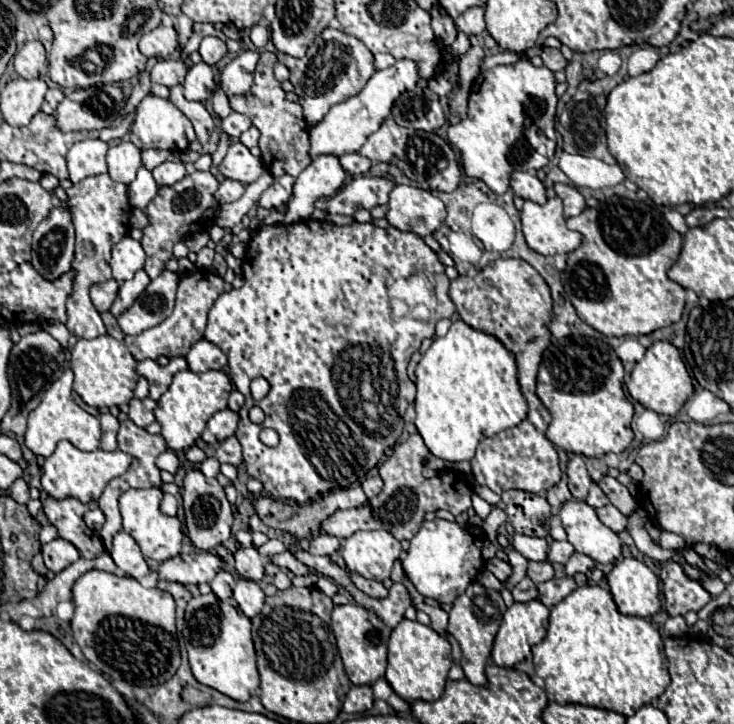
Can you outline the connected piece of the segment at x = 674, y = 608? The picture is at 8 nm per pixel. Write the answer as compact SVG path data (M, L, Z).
M676 561L660 563L660 581L664 607L670 617L686 615L688 611L700 611L712 599L702 583L698 579L690 579Z

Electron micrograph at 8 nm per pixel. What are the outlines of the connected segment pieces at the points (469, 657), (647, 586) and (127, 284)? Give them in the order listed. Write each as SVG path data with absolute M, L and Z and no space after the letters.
M478 581L470 583L468 589L454 601L450 613L448 613L448 633L452 633L456 637L456 641L462 647L462 669L466 673L466 679L472 685L484 685L486 683L486 675L484 675L484 667L490 659L490 651L492 651L492 643L496 637L496 631L500 627L502 615L506 611L506 605L500 597L498 591L488 589L484 585L480 585Z
M618 559L606 581L620 613L650 619L660 611L658 577L638 559Z
M140 269L130 281L124 281L124 283L120 285L118 297L116 297L116 301L112 303L112 309L110 309L110 311L118 317L120 311L126 311L126 309L136 301L136 297L146 289L148 283L150 283L150 277L146 275L144 269Z

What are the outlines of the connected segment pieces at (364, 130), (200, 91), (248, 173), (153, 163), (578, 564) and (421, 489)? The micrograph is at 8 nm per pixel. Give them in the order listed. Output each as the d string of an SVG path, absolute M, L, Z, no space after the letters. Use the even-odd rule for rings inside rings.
M400 59L392 67L376 71L358 95L330 107L326 117L316 127L310 129L310 157L314 159L322 153L330 153L336 157L344 153L356 153L364 145L366 137L374 133L382 125L382 121L390 115L394 99L398 99L400 93L404 91L414 90L416 81L418 81L418 67L410 59Z
M206 63L192 65L186 73L186 79L184 79L182 87L184 87L184 97L186 99L206 101L212 95L214 87L216 87L214 73L212 73L210 65L206 65Z
M242 143L230 145L230 149L228 149L228 153L226 153L226 157L218 169L224 177L236 179L244 185L254 183L266 171L262 159L254 157Z
M146 149L146 151L142 151L142 165L146 167L146 169L154 169L154 167L158 167L160 163L164 163L164 161L178 161L180 159L180 155L178 153L172 153L172 151L160 151L160 149Z
M574 553L572 557L570 557L570 561L564 565L564 573L568 575L568 577L572 577L574 573L578 573L578 571L582 571L582 573L586 573L588 571L588 567L584 565L586 561L584 561L584 557L580 555L580 553Z
M396 443L392 449L392 455L378 467L380 477L384 481L382 493L368 499L358 509L346 509L346 511L338 509L336 513L332 513L326 521L320 523L320 535L334 535L338 539L346 539L356 531L384 529L390 535L394 535L398 541L402 541L402 539L412 539L412 535L416 535L416 531L422 525L424 513L428 513L428 511L446 509L452 515L458 515L472 507L472 501L470 501L472 491L462 479L456 479L456 475L452 475L452 473L444 473L440 477L426 479L424 475L420 475L422 461L424 461L424 457L420 457L420 453L408 453L406 457L402 453L402 457L400 457L398 443Z

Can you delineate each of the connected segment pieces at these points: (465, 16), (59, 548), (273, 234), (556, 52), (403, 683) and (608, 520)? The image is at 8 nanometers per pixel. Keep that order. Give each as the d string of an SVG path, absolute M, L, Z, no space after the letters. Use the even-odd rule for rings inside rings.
M470 7L470 9L466 9L456 19L456 25L466 35L480 35L486 29L486 25L484 25L484 7Z
M54 539L50 543L46 543L42 547L42 555L44 555L44 563L50 571L54 573L60 573L64 567L68 567L70 563L74 563L76 559L80 559L80 553L78 549L66 541L66 539Z
M306 219L306 221L294 223L294 225L258 227L258 231L252 235L252 239L248 243L248 251L246 251L246 257L244 257L244 263L242 263L242 273L244 273L244 285L240 289L232 289L230 293L220 295L220 299L216 299L216 303L212 305L212 309L208 313L208 327L206 327L204 337L210 343L214 343L216 347L220 347L222 351L226 351L228 367L230 367L230 379L234 381L236 389L246 397L246 405L238 413L240 423L238 423L238 429L236 429L234 437L242 445L248 475L260 479L264 483L264 489L276 499L292 499L296 503L310 503L310 501L318 499L324 491L330 491L330 489L336 487L336 477L340 477L340 475L334 475L334 469L338 469L338 471L350 471L350 469L370 471L384 457L386 449L392 447L398 441L398 437L402 435L402 429L404 429L402 417L404 417L408 405L414 403L414 397L416 397L416 385L408 379L406 367L408 367L408 361L410 361L412 353L420 349L422 339L432 337L435 334L438 321L450 318L456 311L455 305L448 294L450 279L446 277L444 265L440 263L438 255L418 235L408 235L408 233L396 231L394 227L380 229L380 227L374 227L372 223L352 223L352 225L346 225L346 227L338 227L334 223L314 221L314 219ZM392 267L434 269L434 273L416 271L410 277L388 279ZM256 377L264 377L270 383L270 391L262 401L254 401L250 397L250 381L256 379ZM254 405L258 405L266 413L266 419L264 419L262 425L254 425L248 419L248 409L254 407ZM260 427L270 427L280 435L278 447L270 449L258 439Z
M542 47L542 61L550 71L562 71L566 67L566 59L562 57L560 49L550 49L550 47Z
M402 619L390 635L388 641L388 667L386 681L392 685L394 693L404 701L436 701L446 685L448 669L452 667L452 649L450 643L438 635L432 627L426 627L418 621Z
M612 505L600 507L600 509L598 509L598 517L600 517L600 521L602 521L606 527L610 527L614 533L620 533L620 531L626 529L626 517L624 517L620 511L616 511L616 507L612 507Z

